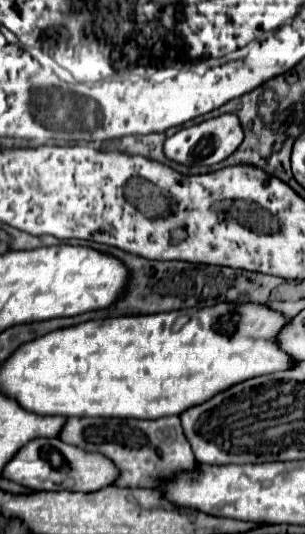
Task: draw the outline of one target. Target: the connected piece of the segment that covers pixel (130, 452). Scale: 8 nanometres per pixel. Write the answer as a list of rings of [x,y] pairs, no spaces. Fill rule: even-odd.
[[[165,416],[157,420],[129,420],[129,428],[119,418],[69,418],[59,440],[79,446],[85,452],[99,452],[113,460],[119,470],[117,486],[121,488],[149,488],[149,476],[169,476],[177,468],[195,468],[197,460],[181,432],[179,416]]]

